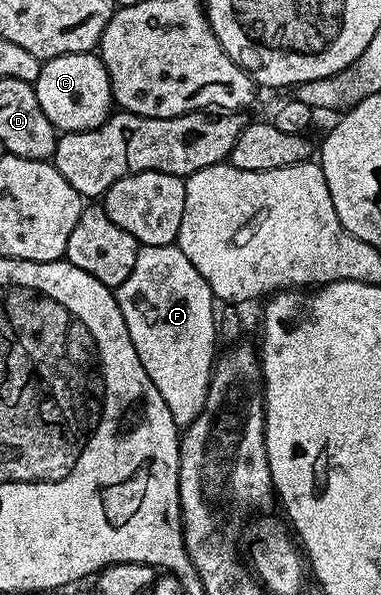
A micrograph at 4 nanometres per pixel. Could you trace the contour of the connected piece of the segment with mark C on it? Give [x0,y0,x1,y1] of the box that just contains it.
[33,52,113,133]

